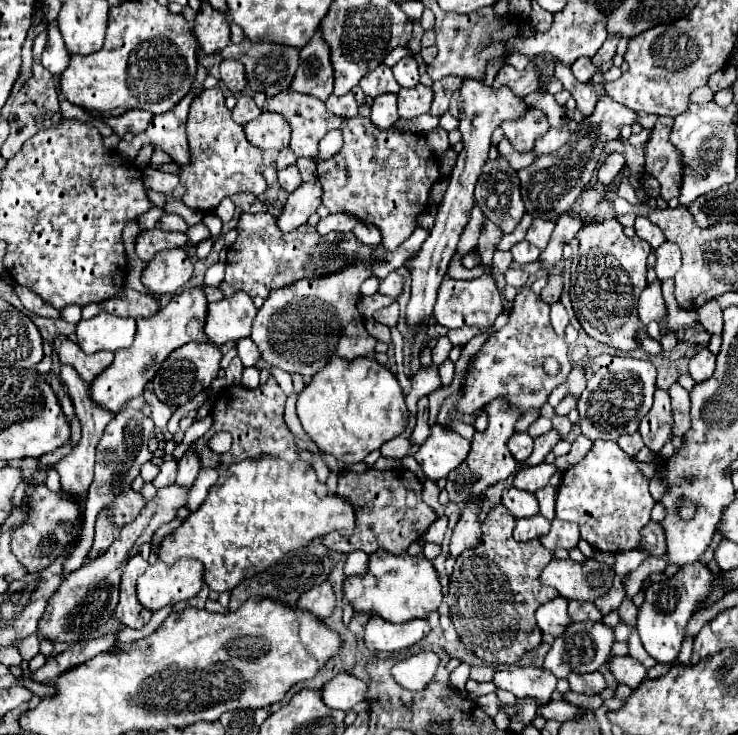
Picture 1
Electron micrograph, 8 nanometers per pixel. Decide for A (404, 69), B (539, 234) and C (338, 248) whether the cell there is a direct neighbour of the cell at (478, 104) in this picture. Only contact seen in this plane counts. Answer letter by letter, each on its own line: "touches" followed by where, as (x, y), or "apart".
A: apart
B: apart
C: touches (419, 247)

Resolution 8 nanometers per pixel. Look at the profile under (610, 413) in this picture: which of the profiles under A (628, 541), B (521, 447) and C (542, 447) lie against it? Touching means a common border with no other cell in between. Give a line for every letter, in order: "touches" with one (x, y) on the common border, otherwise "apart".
A: touches (605, 439)
B: apart
C: apart

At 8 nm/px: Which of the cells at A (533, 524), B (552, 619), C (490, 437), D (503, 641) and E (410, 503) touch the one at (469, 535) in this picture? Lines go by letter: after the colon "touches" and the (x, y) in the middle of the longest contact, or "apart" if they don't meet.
A: apart
B: apart
C: touches (471, 499)
D: touches (474, 546)
E: apart

